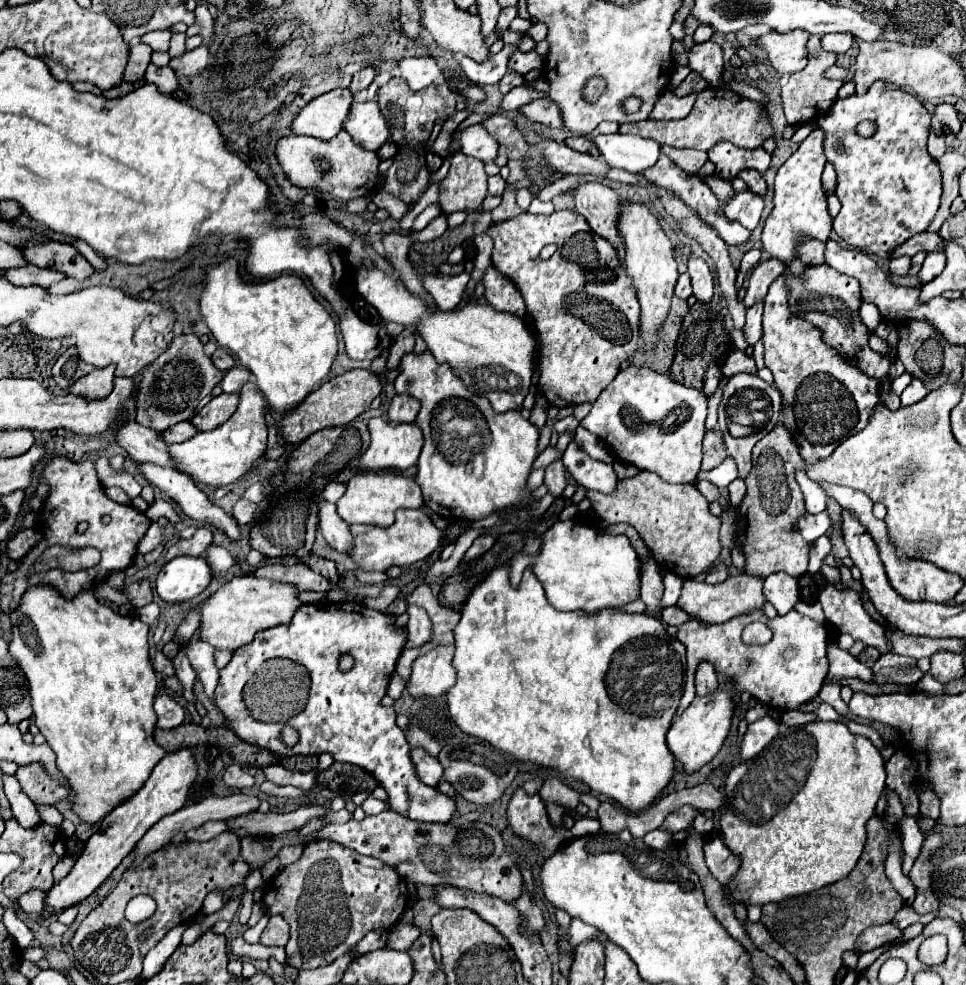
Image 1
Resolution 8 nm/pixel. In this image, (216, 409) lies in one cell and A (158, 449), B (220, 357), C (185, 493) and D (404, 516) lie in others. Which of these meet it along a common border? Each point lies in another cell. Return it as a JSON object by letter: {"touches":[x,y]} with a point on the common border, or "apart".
{"A":"apart","B":"apart","C":"apart","D":"apart"}

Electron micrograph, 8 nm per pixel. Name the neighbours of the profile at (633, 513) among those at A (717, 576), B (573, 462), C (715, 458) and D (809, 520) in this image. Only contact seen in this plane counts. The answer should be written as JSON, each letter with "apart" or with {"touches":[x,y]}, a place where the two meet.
{"A":{"touches":[711,567]},"B":{"touches":[602,491]},"C":"apart","D":"apart"}

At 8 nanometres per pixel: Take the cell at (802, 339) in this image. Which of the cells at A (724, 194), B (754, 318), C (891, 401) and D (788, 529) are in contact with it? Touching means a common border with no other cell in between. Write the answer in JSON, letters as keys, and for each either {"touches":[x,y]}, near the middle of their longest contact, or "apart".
{"A":"apart","B":{"touches":[761,322]},"C":{"touches":[879,391]},"D":{"touches":[794,442]}}

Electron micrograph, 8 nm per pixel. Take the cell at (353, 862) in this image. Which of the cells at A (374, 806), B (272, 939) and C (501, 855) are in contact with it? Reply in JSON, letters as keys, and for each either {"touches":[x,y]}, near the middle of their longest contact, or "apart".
{"A":"apart","B":{"touches":[286,923]},"C":{"touches":[365,855]}}

